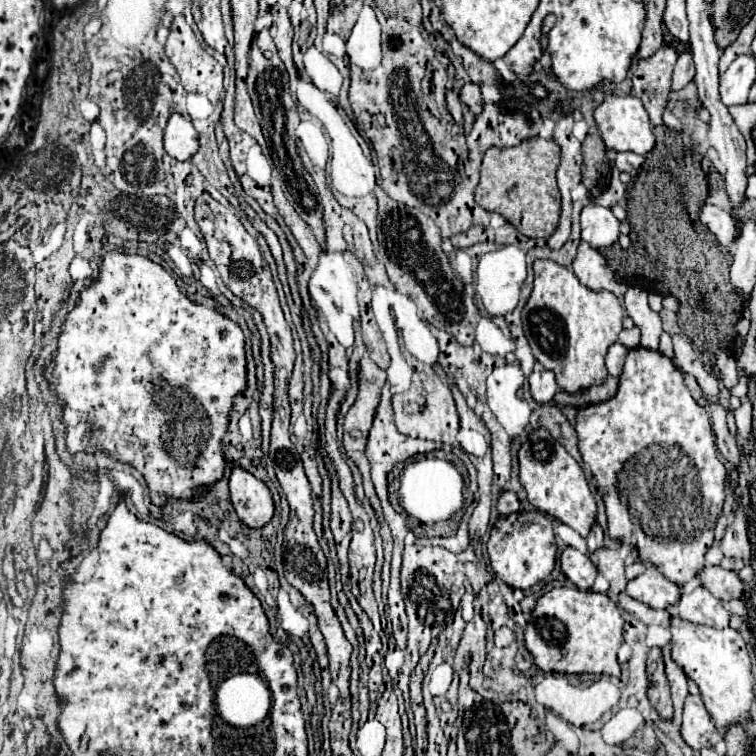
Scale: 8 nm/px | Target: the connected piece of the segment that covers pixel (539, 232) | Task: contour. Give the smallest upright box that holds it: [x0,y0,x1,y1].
[475,138,561,238]

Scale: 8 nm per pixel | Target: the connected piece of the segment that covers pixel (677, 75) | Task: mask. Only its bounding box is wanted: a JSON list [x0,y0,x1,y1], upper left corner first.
[673,50,695,90]

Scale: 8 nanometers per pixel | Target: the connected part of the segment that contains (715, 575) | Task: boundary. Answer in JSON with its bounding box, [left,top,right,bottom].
[699,566,743,602]

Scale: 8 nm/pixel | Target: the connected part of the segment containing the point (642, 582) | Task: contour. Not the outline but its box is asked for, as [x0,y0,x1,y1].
[627,566,679,610]

